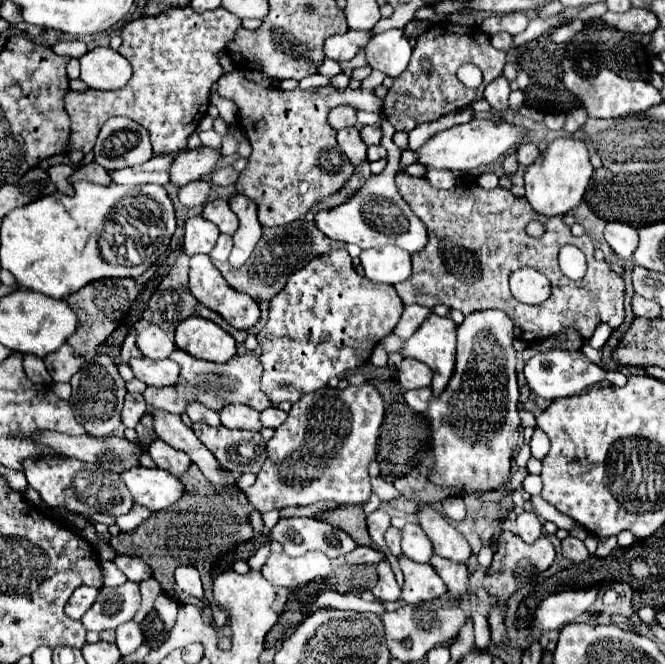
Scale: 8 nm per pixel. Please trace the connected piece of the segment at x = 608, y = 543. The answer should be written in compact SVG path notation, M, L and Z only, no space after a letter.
M605 537L605 539L599 539L599 545L597 545L597 551L595 551L595 557L599 559L605 559L613 553L613 549L617 547L617 537Z

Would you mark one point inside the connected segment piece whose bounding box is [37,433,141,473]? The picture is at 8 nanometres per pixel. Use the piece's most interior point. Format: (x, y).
(114, 454)

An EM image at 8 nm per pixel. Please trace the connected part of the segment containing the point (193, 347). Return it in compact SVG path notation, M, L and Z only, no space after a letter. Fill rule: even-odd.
M197 315L187 317L181 325L177 325L175 345L197 359L215 363L225 363L237 355L235 339L213 321Z

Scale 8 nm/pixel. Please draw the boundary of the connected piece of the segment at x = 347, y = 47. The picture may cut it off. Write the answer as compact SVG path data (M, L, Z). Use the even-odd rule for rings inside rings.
M347 31L345 35L333 35L325 39L323 53L327 59L333 61L349 61L355 53L365 47L369 41L369 33L365 31Z

